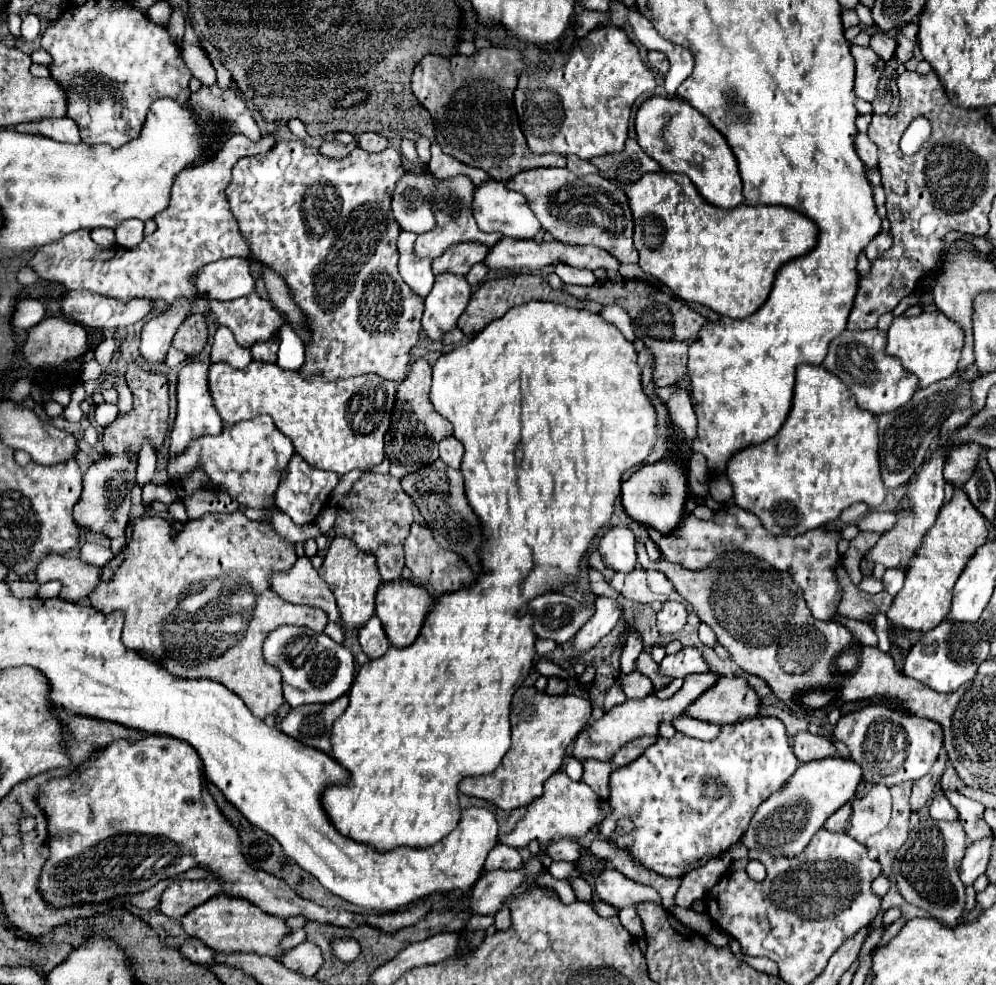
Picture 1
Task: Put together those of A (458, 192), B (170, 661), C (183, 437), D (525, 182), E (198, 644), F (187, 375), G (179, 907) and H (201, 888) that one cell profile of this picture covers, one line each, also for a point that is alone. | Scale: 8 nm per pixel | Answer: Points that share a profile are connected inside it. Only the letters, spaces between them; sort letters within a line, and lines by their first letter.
A
B E
C F
D
G H

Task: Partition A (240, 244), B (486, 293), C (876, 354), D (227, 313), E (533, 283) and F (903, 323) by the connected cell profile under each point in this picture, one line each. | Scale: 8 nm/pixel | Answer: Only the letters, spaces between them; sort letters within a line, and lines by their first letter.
A
B E
C
D
F

